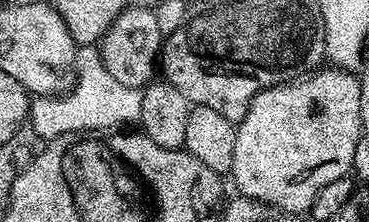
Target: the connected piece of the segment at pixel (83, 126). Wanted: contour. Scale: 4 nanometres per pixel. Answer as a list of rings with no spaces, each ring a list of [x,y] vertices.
[[[81,45],[77,47],[77,82],[63,95],[37,97],[32,100],[29,119],[33,131],[42,135],[42,140],[57,139],[72,131],[104,132],[117,129],[122,125],[133,125],[141,117],[141,91],[135,87],[122,85],[107,73],[103,65],[101,52],[96,46]]]

